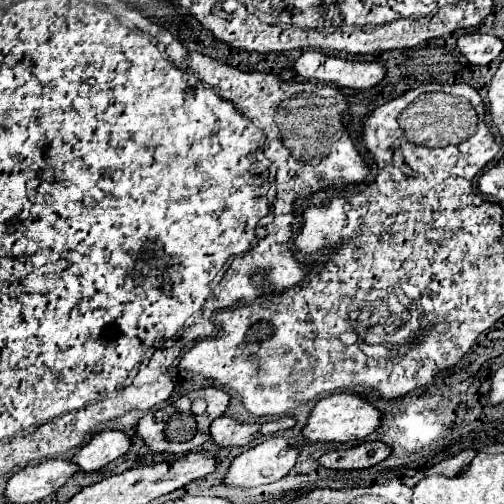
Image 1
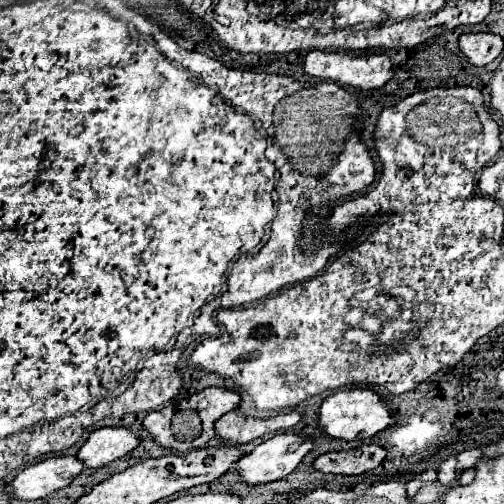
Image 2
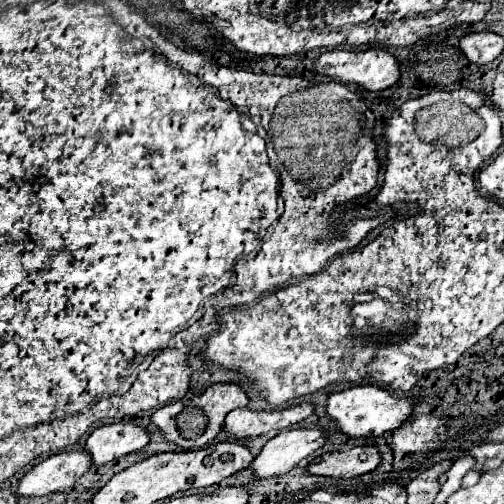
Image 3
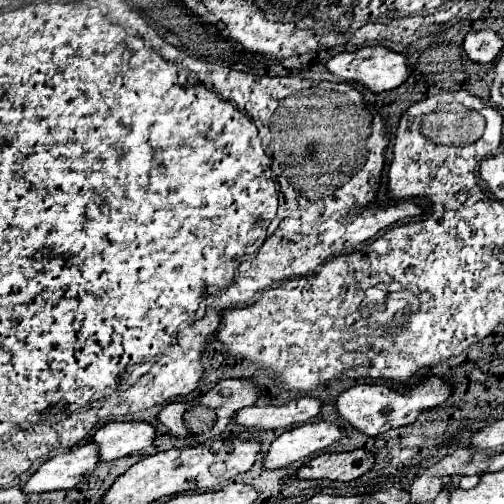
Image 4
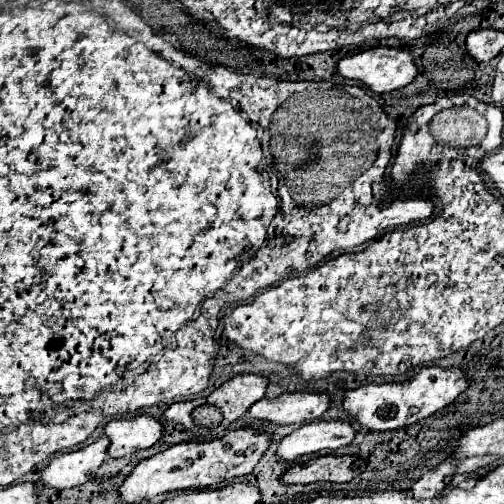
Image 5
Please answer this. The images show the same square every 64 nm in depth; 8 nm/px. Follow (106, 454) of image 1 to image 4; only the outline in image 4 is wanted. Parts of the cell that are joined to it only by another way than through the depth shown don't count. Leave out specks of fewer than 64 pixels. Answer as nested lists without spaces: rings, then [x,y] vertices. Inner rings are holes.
[[[142,420],[108,422],[94,434],[94,444],[100,448],[100,460],[116,460],[132,452],[148,448],[156,438],[156,428]]]

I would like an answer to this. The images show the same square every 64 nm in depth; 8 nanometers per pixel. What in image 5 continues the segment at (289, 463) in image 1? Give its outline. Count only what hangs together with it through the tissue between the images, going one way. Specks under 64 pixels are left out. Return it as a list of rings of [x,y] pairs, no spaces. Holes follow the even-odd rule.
[[[346,420],[310,422],[294,430],[290,436],[282,438],[276,454],[278,458],[292,462],[304,454],[334,452],[342,446],[348,446],[354,438],[356,438],[356,430]]]

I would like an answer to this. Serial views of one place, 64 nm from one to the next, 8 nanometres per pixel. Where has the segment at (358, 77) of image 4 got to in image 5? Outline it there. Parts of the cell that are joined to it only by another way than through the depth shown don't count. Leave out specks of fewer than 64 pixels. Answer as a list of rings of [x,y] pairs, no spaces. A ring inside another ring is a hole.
[[[378,46],[342,58],[338,62],[338,74],[348,80],[360,80],[372,92],[384,94],[408,86],[416,78],[418,70],[408,52]]]

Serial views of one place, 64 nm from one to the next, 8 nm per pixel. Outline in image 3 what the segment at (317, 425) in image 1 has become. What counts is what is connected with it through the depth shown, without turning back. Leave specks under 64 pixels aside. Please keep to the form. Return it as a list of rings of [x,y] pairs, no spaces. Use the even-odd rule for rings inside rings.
[[[354,386],[342,392],[336,392],[328,398],[328,416],[336,422],[336,426],[352,436],[382,436],[388,430],[394,430],[402,426],[410,416],[416,406],[418,398],[416,396],[394,396],[388,390],[380,386]]]

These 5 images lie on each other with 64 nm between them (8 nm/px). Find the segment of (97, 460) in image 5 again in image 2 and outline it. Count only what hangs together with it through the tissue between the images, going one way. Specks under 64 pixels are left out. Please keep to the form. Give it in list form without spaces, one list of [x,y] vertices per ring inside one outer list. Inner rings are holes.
[[[52,456],[24,468],[12,482],[18,500],[46,498],[48,494],[66,488],[84,470],[78,456]]]

